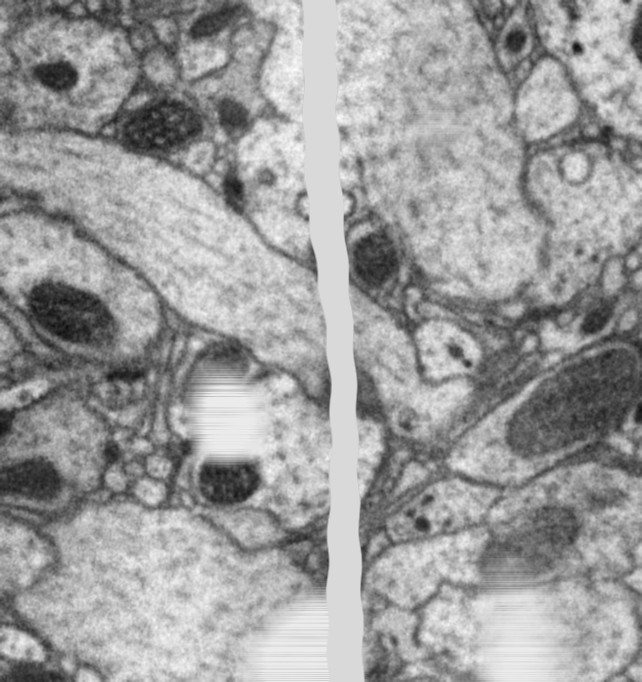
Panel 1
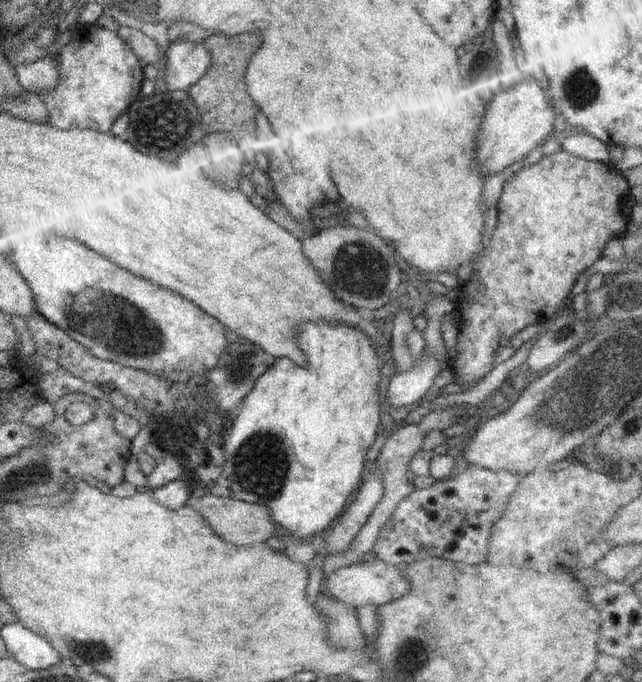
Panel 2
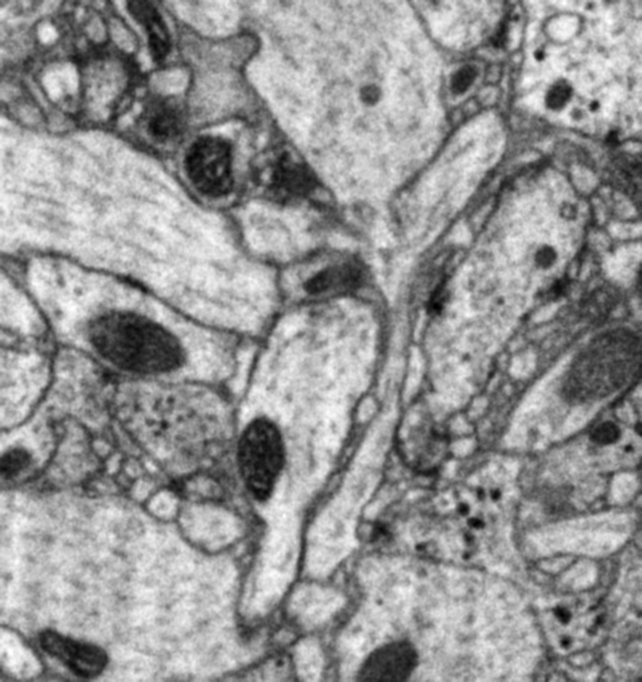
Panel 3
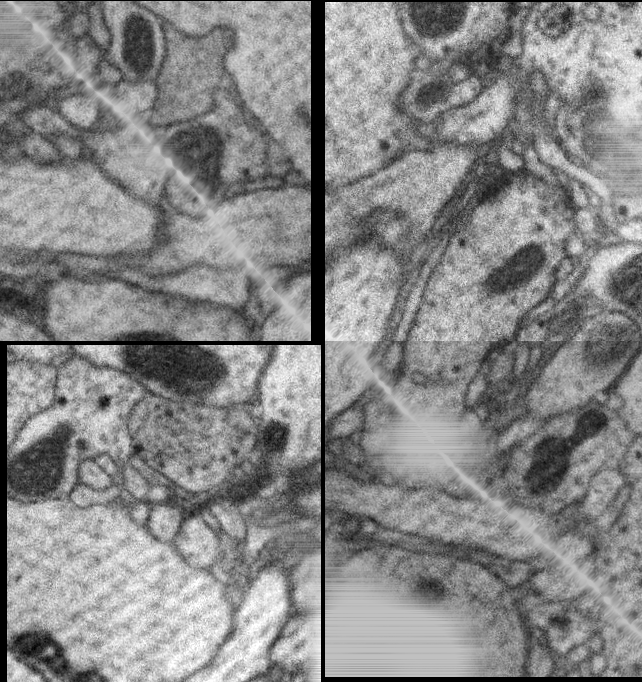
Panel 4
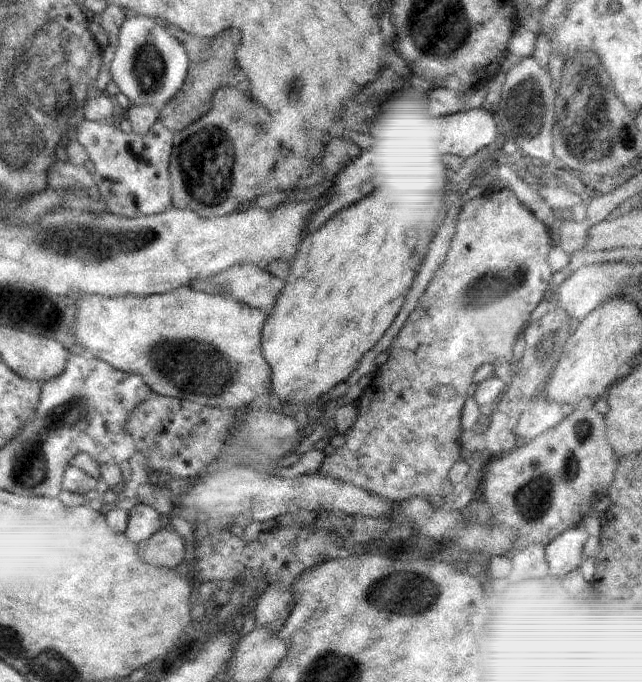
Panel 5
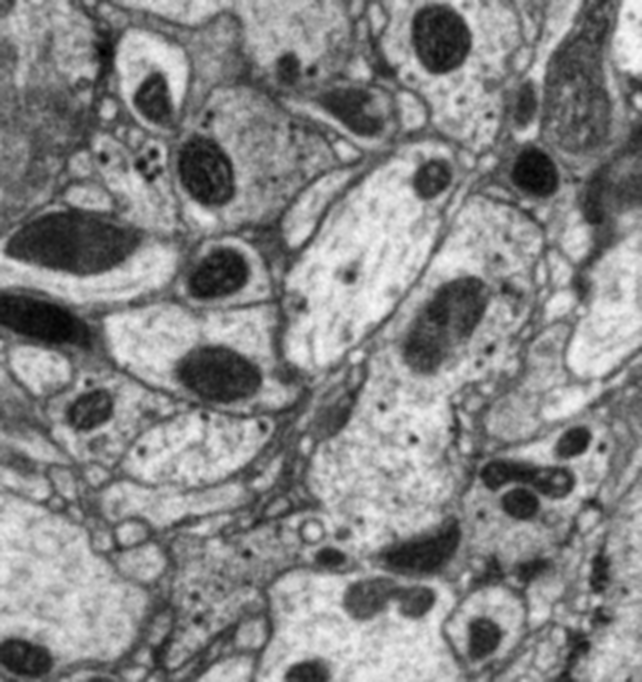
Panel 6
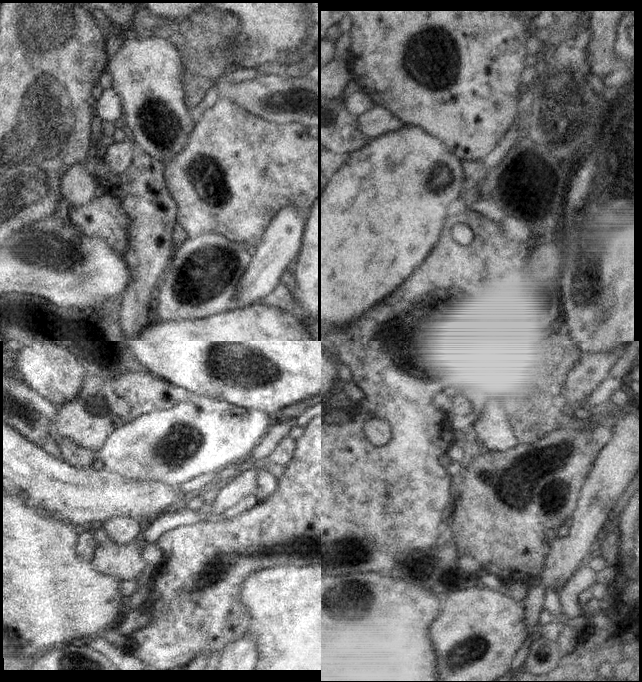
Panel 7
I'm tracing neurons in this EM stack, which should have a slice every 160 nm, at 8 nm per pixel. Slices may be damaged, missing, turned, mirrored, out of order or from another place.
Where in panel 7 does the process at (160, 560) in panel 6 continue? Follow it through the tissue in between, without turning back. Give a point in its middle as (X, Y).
(125, 560)

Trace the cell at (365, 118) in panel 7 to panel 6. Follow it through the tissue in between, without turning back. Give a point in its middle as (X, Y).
(412, 113)

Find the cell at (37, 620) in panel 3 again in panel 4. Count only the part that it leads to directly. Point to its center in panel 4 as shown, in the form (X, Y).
(104, 610)

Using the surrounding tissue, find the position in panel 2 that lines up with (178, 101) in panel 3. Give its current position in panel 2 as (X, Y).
(171, 104)

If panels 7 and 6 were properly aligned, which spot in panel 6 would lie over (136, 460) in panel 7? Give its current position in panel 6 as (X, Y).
(133, 473)

